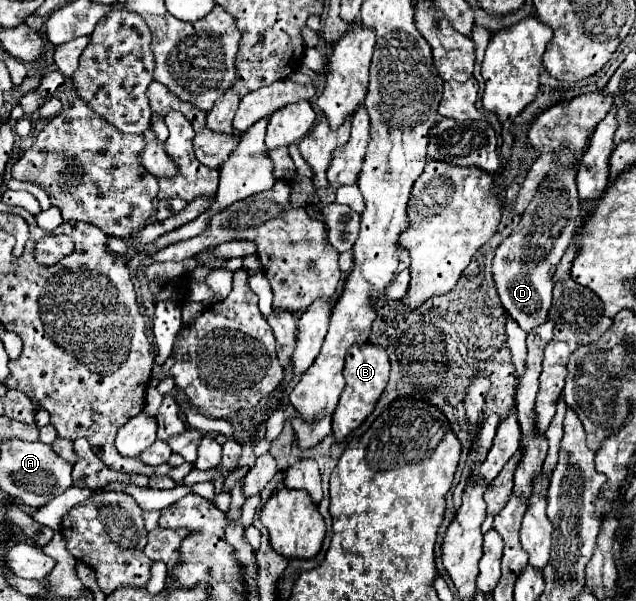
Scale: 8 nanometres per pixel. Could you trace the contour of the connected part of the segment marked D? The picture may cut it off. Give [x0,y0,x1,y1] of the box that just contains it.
[493,91,613,333]

